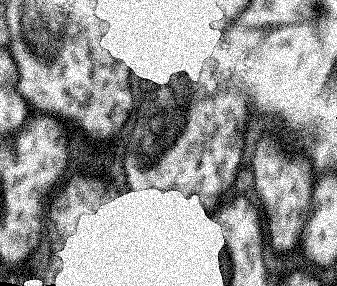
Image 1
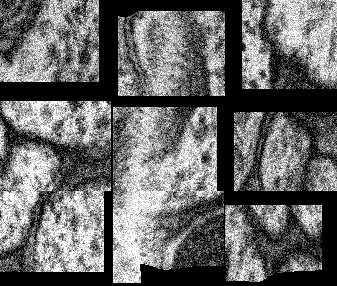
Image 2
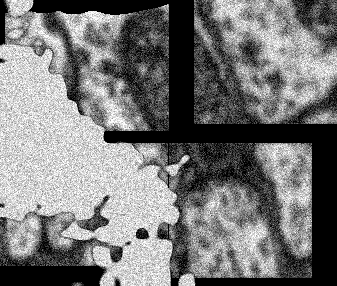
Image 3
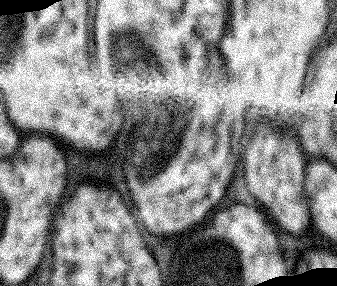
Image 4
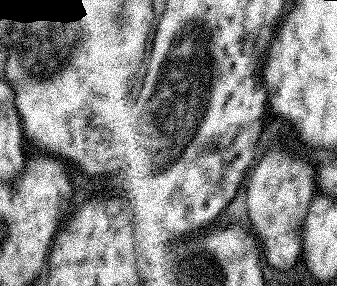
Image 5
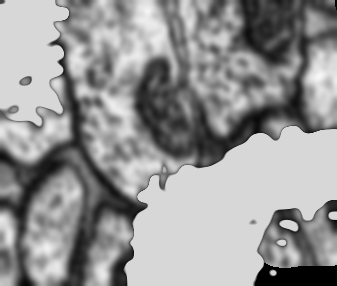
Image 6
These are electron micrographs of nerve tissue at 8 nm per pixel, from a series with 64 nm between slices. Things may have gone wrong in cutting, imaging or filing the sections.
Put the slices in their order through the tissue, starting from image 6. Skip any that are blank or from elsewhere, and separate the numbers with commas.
6, 1, 4, 5, 2, 3

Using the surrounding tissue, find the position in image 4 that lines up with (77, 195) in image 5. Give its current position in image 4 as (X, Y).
(70, 172)

